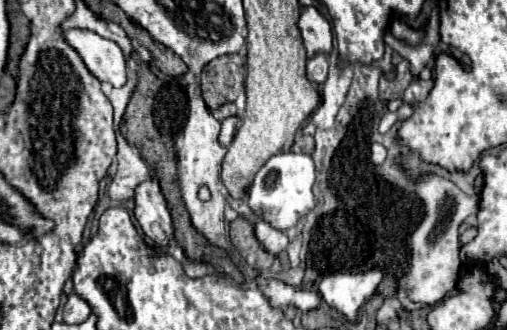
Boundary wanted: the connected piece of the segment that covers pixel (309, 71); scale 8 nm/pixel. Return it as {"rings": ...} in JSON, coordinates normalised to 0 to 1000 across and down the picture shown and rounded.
{"rings":[[[623,164],[619,176],[607,182],[604,194],[604,230],[619,255],[639,255],[647,230],[647,182],[639,164]]]}

